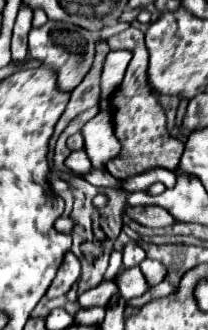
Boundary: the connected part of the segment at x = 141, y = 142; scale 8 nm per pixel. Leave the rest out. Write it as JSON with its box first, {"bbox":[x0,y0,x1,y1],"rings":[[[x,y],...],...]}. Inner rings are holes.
{"bbox":[105,28,185,180],"rings":[[[129,28],[113,38],[109,38],[113,50],[131,50],[133,60],[127,68],[127,74],[121,82],[121,86],[111,94],[111,110],[113,110],[113,124],[115,124],[115,136],[121,140],[121,160],[111,160],[105,168],[111,176],[117,180],[127,180],[131,176],[143,174],[151,168],[167,168],[175,170],[179,166],[181,154],[185,150],[185,144],[177,138],[173,138],[167,132],[167,116],[161,108],[155,92],[149,88],[147,82],[147,48],[145,48],[145,34],[137,28]]]}

